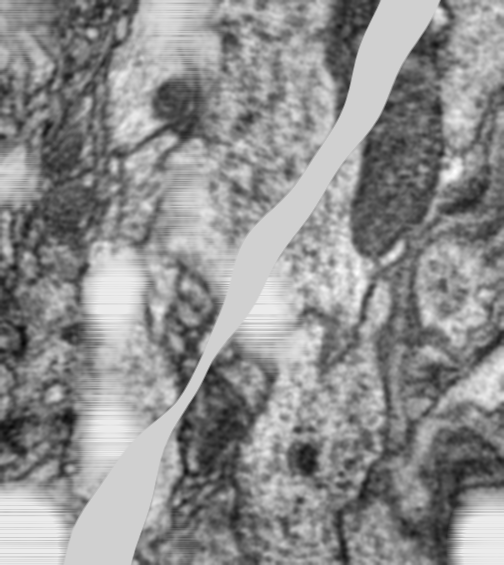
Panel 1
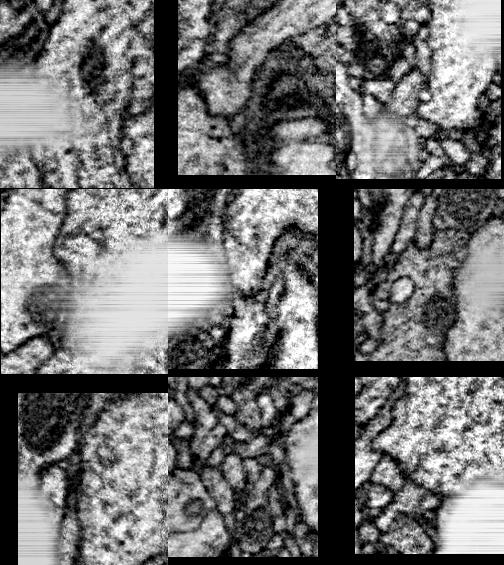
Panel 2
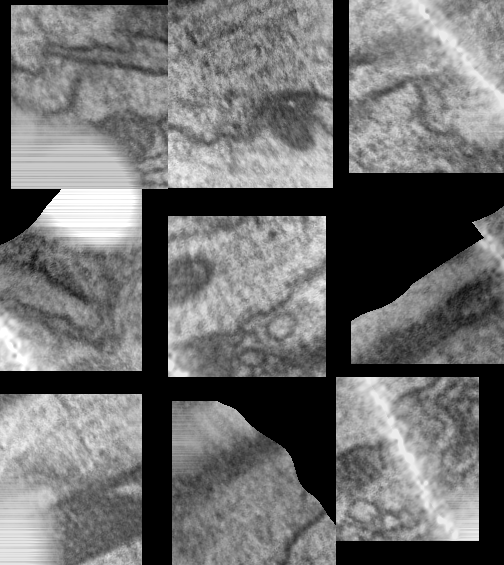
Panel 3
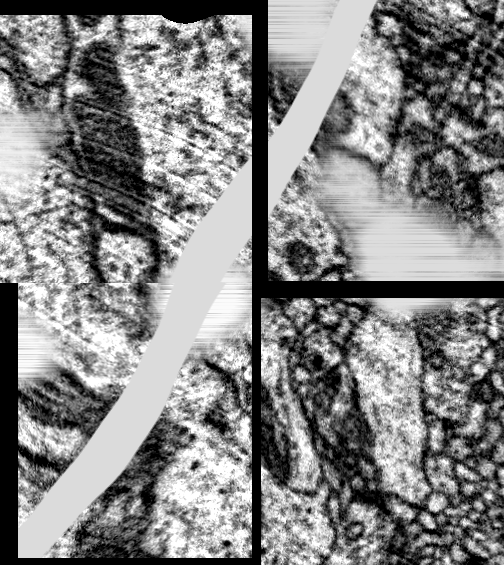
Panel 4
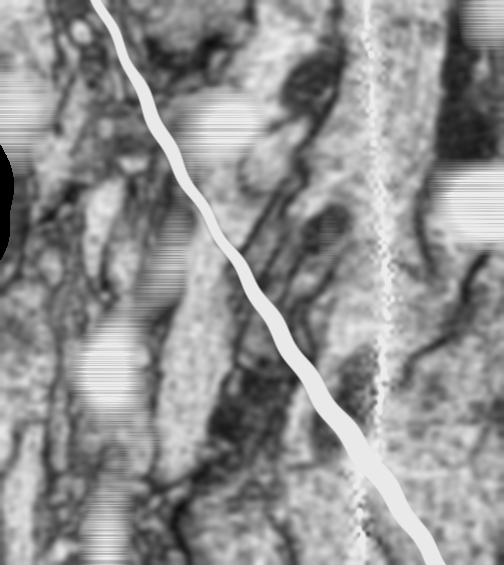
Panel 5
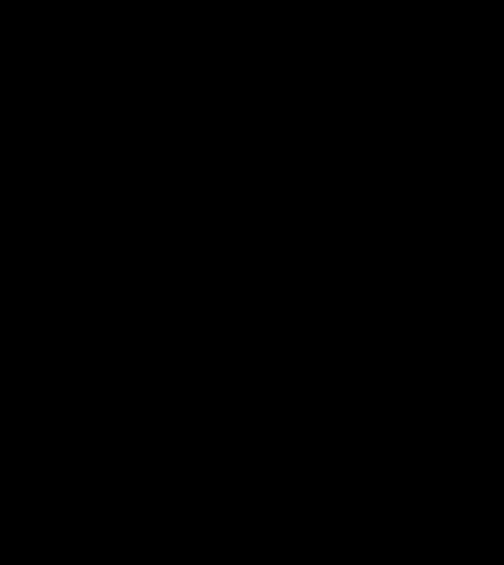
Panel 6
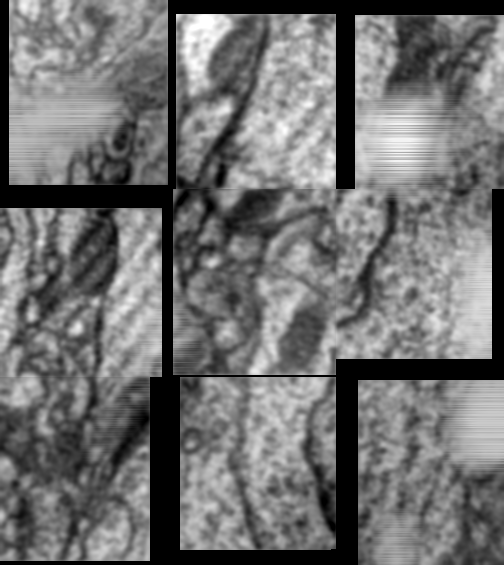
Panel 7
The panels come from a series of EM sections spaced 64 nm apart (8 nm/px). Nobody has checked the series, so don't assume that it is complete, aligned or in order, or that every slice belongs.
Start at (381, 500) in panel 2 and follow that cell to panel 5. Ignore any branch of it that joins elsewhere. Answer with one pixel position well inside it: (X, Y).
(273, 293)

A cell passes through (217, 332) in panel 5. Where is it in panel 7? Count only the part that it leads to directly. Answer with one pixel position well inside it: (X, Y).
(142, 292)

